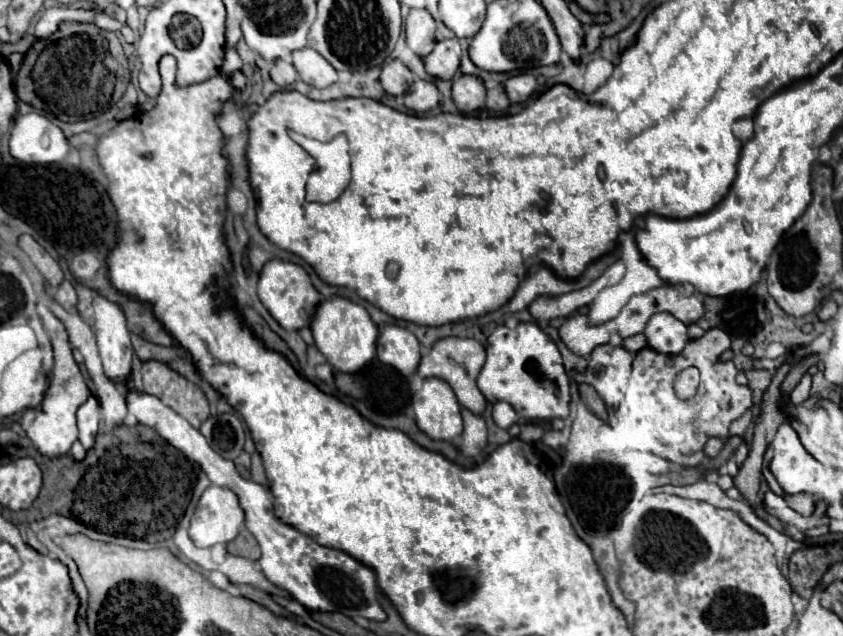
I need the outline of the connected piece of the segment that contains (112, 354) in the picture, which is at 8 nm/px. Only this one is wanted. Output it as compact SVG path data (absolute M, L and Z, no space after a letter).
M101 294L95 296L93 308L95 336L103 368L115 384L127 384L131 374L133 346L129 334L125 332L125 314L115 302L107 300Z

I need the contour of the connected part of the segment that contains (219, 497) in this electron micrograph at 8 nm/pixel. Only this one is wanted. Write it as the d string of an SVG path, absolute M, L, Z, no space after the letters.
M209 486L205 490L205 494L201 496L199 506L197 506L195 514L193 514L189 536L195 542L195 546L199 546L199 548L209 548L209 546L215 546L219 542L227 544L239 534L239 528L241 528L243 522L245 522L245 512L241 512L237 494L233 490L229 490L229 488Z

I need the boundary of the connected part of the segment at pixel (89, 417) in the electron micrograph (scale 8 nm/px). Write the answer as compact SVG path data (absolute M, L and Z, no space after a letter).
M89 396L85 404L77 410L77 428L79 428L79 440L89 450L93 446L97 428L99 428L99 404L95 396Z

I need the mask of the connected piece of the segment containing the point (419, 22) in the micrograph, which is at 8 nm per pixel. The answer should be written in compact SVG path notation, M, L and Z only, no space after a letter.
M421 8L421 10L409 12L407 22L405 22L407 44L417 56L425 58L433 50L433 44L437 42L435 40L435 28L437 28L437 24L427 10Z

